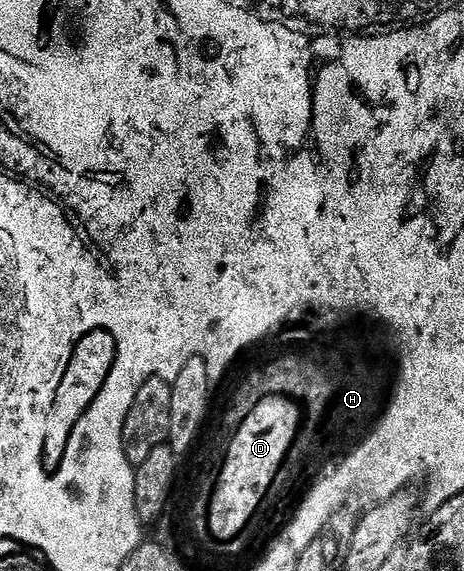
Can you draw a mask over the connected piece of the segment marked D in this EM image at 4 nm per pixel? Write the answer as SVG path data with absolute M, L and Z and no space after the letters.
M281 399L262 401L259 407L249 415L244 429L237 436L237 443L229 455L229 467L221 475L221 491L217 491L217 503L213 503L213 531L217 535L234 535L237 527L245 523L245 519L253 516L253 507L257 507L261 495L265 495L265 487L269 487L269 479L275 478L277 463L281 463L281 455L285 455L285 447L289 447L289 439L293 439L293 427L297 427L297 411L289 407L289 402Z

